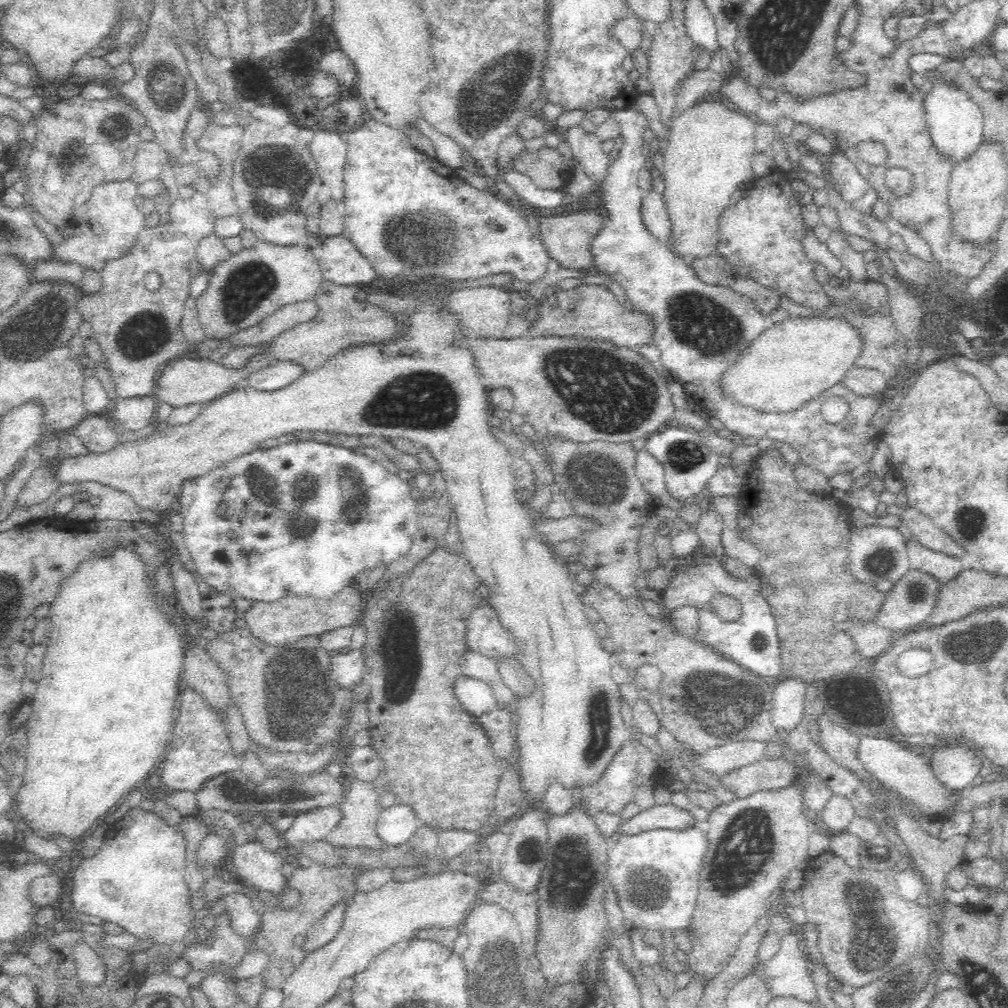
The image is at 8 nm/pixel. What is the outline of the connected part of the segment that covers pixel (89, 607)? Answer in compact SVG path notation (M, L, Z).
M118 551L107 559L83 562L81 567L78 567L61 582L46 617L49 621L47 651L41 668L41 677L37 680L37 689L30 702L31 712L25 723L28 745L23 755L24 773L15 782L15 789L12 793L14 802L18 802L15 814L17 820L20 818L20 822L16 822L16 824L26 828L26 830L19 830L19 833L28 831L30 834L32 832L35 838L46 840L49 844L55 844L54 840L62 838L71 843L78 840L76 844L81 845L82 836L86 832L94 830L94 826L98 824L103 824L102 816L105 818L112 808L119 807L130 792L148 784L148 776L159 770L171 738L172 718L176 716L174 699L180 693L180 664L182 664L183 652L178 633L160 615L160 611L154 607L154 600L150 596L151 590L148 589L148 583L144 579L144 567L142 567L138 555L134 555L130 551Z

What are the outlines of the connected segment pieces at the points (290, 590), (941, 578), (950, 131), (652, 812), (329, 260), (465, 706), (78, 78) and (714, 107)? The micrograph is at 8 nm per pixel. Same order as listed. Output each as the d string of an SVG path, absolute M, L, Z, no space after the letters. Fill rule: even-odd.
M290 442L280 444L268 450L255 449L250 453L228 460L198 478L183 484L178 503L178 514L183 518L183 539L190 551L194 568L200 578L217 594L228 596L231 600L242 598L253 602L274 602L287 595L305 595L316 600L328 599L342 591L342 588L354 584L354 576L363 570L388 564L398 556L408 552L408 546L416 530L416 498L411 494L412 486L409 477L395 472L388 474L379 462L354 454L348 448L336 448L320 442ZM230 479L230 487L221 492L217 481Z
M914 540L907 543L907 553L910 568L932 577L939 586L954 580L964 570L958 557L924 549Z
M942 80L942 83L946 83L946 87L936 87L926 98L926 126L936 152L944 160L950 160L954 166L958 166L962 160L970 160L982 144L983 115L962 89L948 84L946 80Z
M666 804L666 806L652 806L644 812L640 812L636 818L632 818L630 822L626 822L624 832L626 834L640 834L646 830L678 830L678 832L686 832L690 828L694 828L698 822L696 818L684 810L678 808L674 804Z
M346 237L323 238L318 262L324 282L352 288L366 286L374 280L374 271L364 256Z
M464 670L454 684L454 696L456 696L460 708L472 718L480 718L482 714L488 714L488 712L500 708L496 696L494 696L494 690L490 690L480 680L472 680L470 676L466 676Z
M88 55L74 63L72 74L72 82L83 88L94 82L102 86L111 82L127 85L136 76L136 71L131 57L118 66L110 66L102 56Z
M709 97L686 110L686 113L670 125L669 141L665 144L665 151L661 156L662 172L658 174L658 180L664 183L664 207L670 221L670 236L665 244L676 256L689 262L718 253L718 218L724 208L732 204L732 198L740 195L743 184L754 178L751 165L752 155L756 151L752 143L754 124L752 119L738 115L725 108L720 101Z

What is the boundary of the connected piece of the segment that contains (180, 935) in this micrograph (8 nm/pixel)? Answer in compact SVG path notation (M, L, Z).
M130 810L125 817L108 826L108 838L102 850L76 863L71 888L72 906L76 914L100 917L105 922L116 924L126 932L136 936L148 936L151 942L190 942L191 933L196 925L197 915L191 909L191 897L184 881L186 868L186 835L181 824L169 825L156 813L144 810Z

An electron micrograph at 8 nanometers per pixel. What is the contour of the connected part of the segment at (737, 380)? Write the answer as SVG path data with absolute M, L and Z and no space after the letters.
M790 318L779 323L770 323L744 352L738 360L722 372L718 382L718 396L726 402L736 403L758 412L794 412L804 406L808 400L818 396L822 390L838 384L846 375L846 370L854 366L859 358L860 340L850 323L842 319Z

